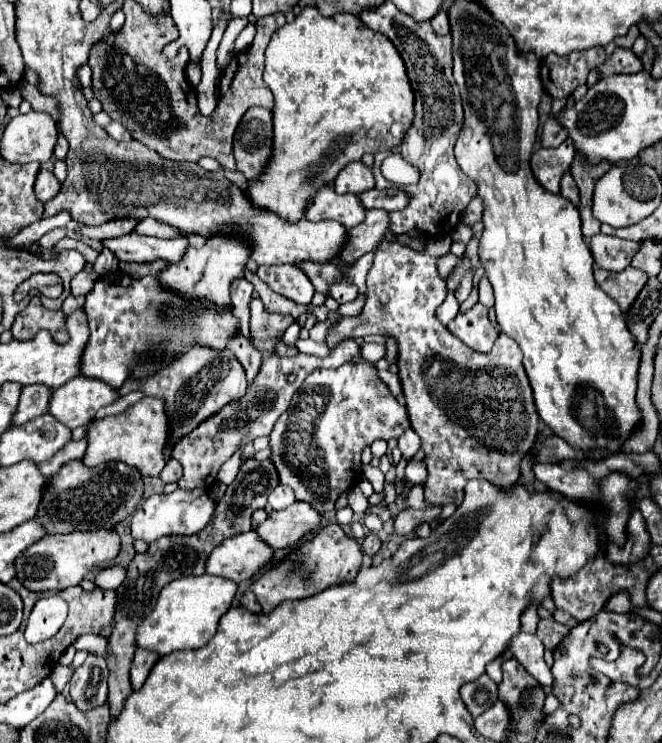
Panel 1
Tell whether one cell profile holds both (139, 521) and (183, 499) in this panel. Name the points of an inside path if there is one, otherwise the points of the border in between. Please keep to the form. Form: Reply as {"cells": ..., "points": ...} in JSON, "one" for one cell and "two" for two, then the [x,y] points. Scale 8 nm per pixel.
{"cells":"one","points":[[163,514],[178,496]]}

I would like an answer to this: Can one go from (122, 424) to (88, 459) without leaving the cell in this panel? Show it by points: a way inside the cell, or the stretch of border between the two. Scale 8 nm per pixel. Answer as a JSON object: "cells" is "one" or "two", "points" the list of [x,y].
{"cells":"one","points":[[102,441]]}

